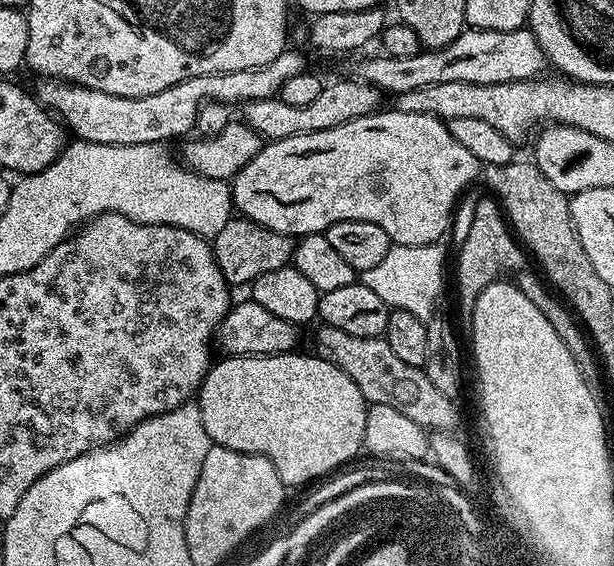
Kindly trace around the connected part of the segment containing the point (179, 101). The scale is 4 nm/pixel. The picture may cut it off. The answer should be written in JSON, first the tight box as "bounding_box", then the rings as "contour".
{"bounding_box":[33,49,305,145],"contour":[[[288,49],[281,53],[281,57],[269,61],[267,67],[189,77],[185,81],[177,81],[177,85],[169,85],[169,89],[161,89],[161,93],[152,93],[149,97],[113,97],[97,89],[62,83],[60,79],[43,79],[40,87],[34,88],[33,94],[70,134],[72,131],[75,139],[101,145],[170,144],[171,139],[182,140],[195,131],[198,111],[204,103],[242,105],[262,99],[274,99],[278,96],[281,85],[285,85],[289,77],[297,77],[297,73],[303,70],[305,63],[302,53]]]}

